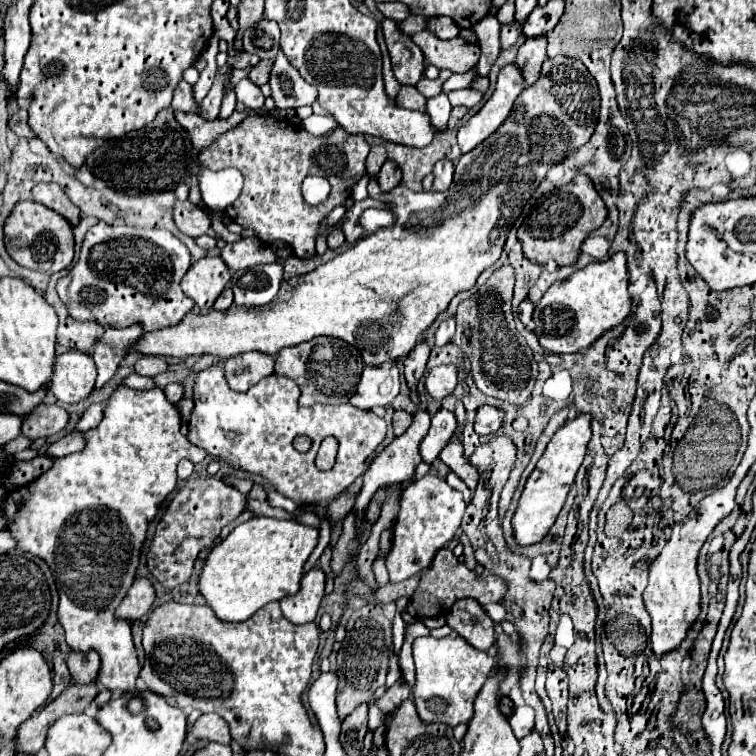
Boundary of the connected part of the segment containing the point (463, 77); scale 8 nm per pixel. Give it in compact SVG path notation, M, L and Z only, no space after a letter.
M474 68L470 70L470 72L466 72L466 74L452 74L444 84L442 84L442 92L452 92L452 90L458 90L458 88L466 88L466 86L470 86L470 82L476 78L476 74L474 74Z

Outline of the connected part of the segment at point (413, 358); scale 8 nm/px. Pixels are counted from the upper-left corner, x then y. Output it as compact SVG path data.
M426 342L418 344L406 358L404 362L404 376L406 376L406 382L408 382L408 388L410 388L410 400L412 402L420 402L418 398L418 390L416 390L416 384L418 380L424 376L426 372L426 362L428 362L428 354L430 354L430 348Z

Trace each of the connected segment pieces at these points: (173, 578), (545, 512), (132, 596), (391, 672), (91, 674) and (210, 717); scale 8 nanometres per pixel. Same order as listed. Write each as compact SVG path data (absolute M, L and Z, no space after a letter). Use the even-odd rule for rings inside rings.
M216 476L208 478L188 478L180 490L174 494L172 502L164 510L146 556L146 568L150 576L164 588L172 590L190 580L194 562L204 548L210 548L218 538L220 530L236 520L242 510L248 508L248 494L224 484Z
M578 414L574 420L566 420L558 432L552 436L550 444L546 446L542 458L538 460L536 468L528 476L528 482L524 486L524 492L520 496L516 514L512 518L512 528L516 534L516 542L526 546L526 544L536 544L540 542L548 530L552 528L558 512L564 506L564 500L570 492L570 486L574 484L574 478L582 466L586 446L592 436L592 416L590 414Z
M138 578L132 588L128 590L128 594L124 596L122 604L116 608L116 618L120 620L140 620L152 606L154 602L154 586L148 578Z
M392 652L388 660L388 676L386 676L386 688L390 688L394 682L400 680L400 668L398 668L398 656Z
M70 650L66 654L66 664L70 668L72 680L86 684L86 682L96 678L96 674L100 670L100 656L98 656L96 650L88 650L88 652Z
M202 714L192 726L190 734L196 740L208 740L208 742L218 742L218 744L230 744L232 740L228 724L218 714Z

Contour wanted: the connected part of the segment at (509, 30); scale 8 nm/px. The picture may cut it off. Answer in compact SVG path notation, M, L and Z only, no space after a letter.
M504 24L504 26L502 26L502 32L500 32L500 38L502 38L502 48L508 48L508 46L516 44L518 30L516 30L512 24Z

